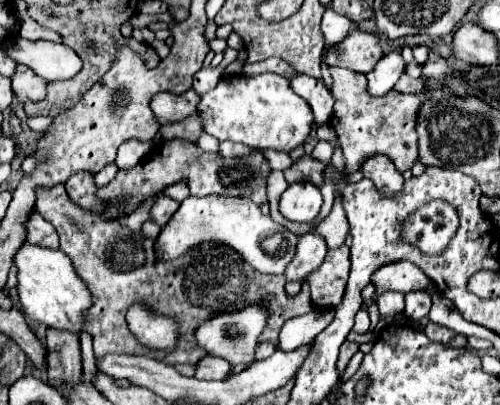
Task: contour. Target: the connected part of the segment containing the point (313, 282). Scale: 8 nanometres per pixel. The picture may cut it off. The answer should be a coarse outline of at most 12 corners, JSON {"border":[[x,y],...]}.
{"border":[[348,246],[328,250],[304,278],[314,306],[336,308],[350,272]]}

